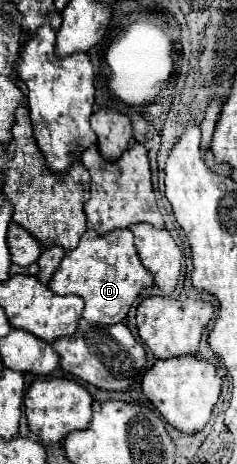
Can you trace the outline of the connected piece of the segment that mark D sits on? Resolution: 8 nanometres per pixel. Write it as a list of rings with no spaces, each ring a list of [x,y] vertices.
[[[87,227],[79,245],[65,253],[59,269],[49,281],[49,289],[57,295],[81,295],[85,299],[83,319],[89,323],[113,325],[127,317],[135,297],[151,283],[153,275],[143,267],[129,229],[113,229],[105,235],[97,235],[93,227]]]

